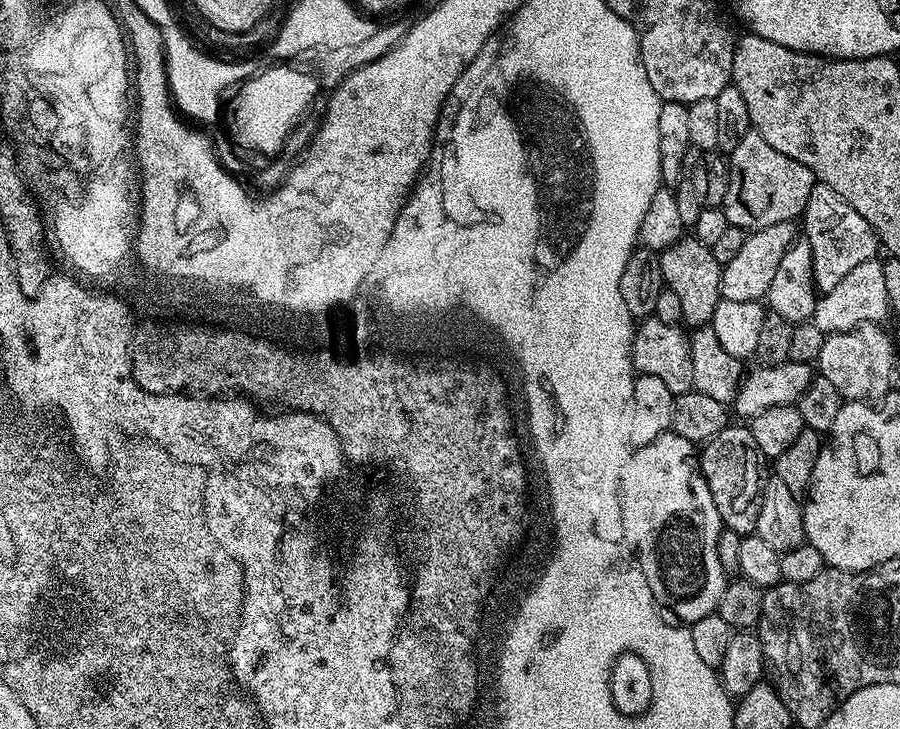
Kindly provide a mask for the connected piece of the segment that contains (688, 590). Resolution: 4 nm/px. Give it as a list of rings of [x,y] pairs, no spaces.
[[[669,430],[631,454],[628,469],[618,487],[624,506],[624,538],[638,558],[652,596],[661,609],[669,608],[680,622],[693,622],[715,613],[726,583],[722,562],[718,562],[718,538],[722,525],[718,506],[714,506],[714,498],[700,473],[697,445]]]

